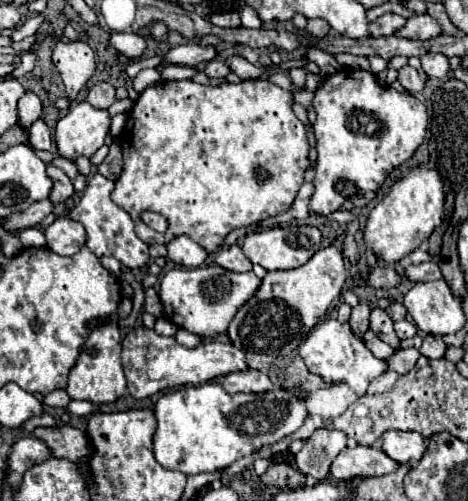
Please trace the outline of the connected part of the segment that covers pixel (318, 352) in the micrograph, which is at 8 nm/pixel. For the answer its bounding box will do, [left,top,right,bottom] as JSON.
[300,319,386,395]

